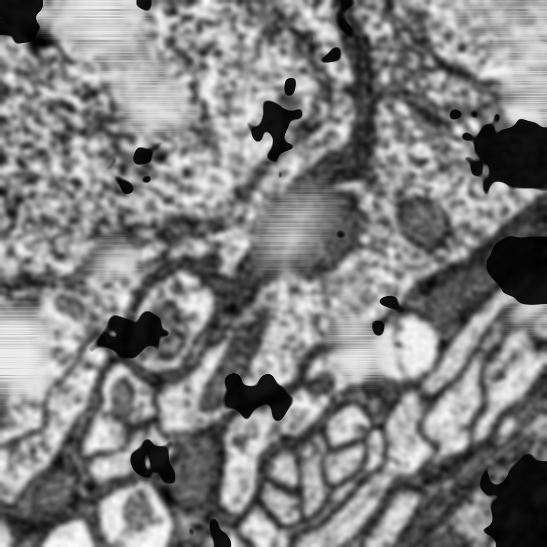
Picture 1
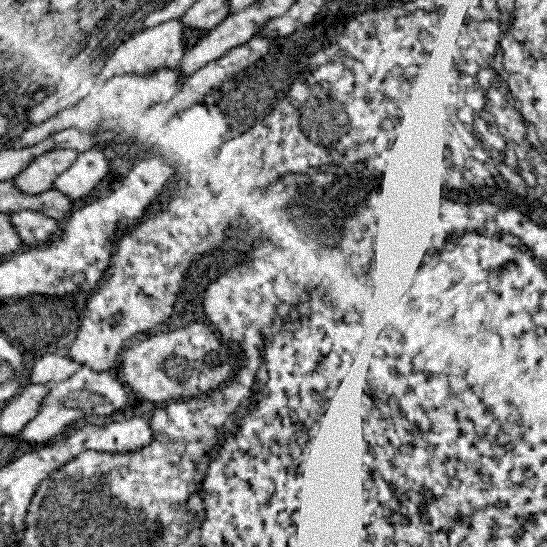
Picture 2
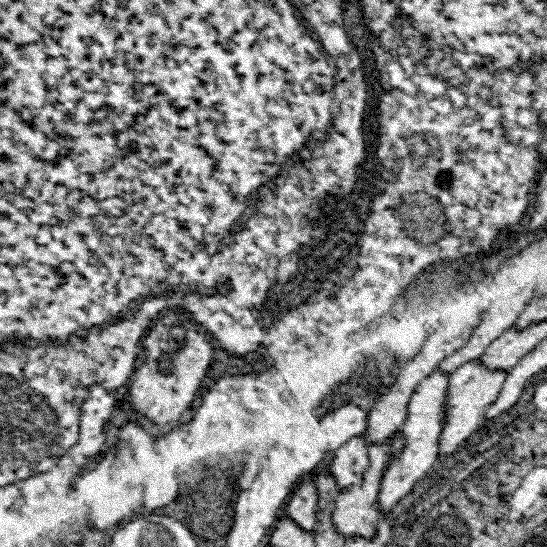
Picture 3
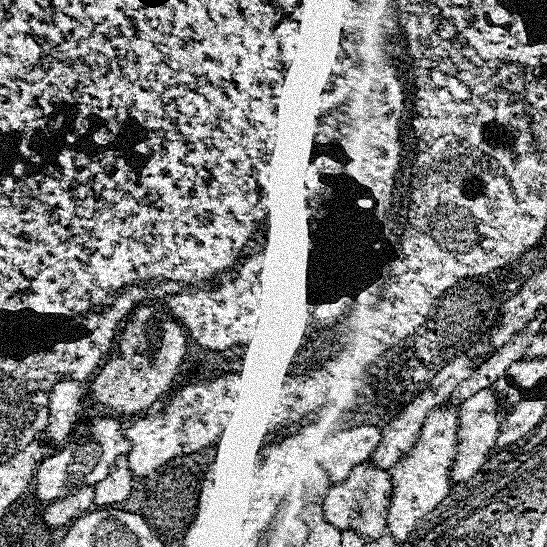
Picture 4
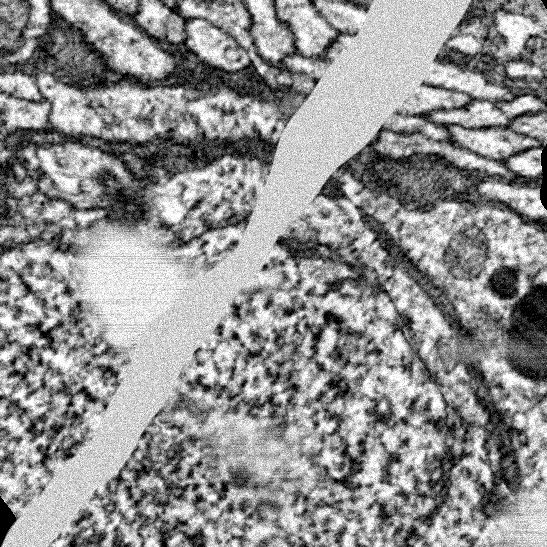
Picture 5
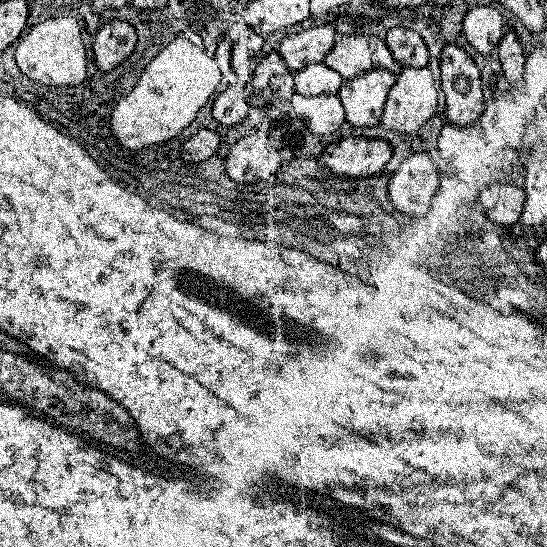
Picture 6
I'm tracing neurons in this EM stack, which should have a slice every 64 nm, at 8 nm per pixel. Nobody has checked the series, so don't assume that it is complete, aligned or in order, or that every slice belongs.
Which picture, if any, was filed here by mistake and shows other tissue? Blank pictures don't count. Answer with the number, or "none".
6

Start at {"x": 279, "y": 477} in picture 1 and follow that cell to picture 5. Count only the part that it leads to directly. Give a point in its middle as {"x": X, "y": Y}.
{"x": 156, "y": 19}

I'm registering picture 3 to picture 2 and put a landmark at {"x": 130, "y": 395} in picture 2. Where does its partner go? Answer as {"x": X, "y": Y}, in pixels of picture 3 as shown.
{"x": 134, "y": 404}

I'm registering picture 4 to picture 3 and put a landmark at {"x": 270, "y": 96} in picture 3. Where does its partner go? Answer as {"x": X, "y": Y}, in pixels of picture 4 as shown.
{"x": 269, "y": 114}

